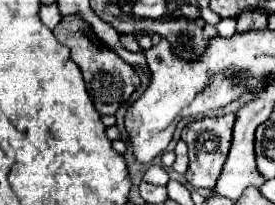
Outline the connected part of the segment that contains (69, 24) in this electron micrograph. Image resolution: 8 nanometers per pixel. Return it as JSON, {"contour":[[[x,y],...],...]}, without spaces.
{"contour":[[[65,16],[55,28],[53,34],[59,42],[63,42],[65,46],[71,48],[71,60],[81,68],[83,78],[85,78],[85,86],[87,92],[97,108],[99,114],[115,114],[115,110],[129,100],[129,96],[135,92],[135,88],[141,84],[135,68],[131,64],[127,64],[125,60],[121,60],[113,50],[105,48],[105,44],[95,36],[93,28],[79,16]]]}

